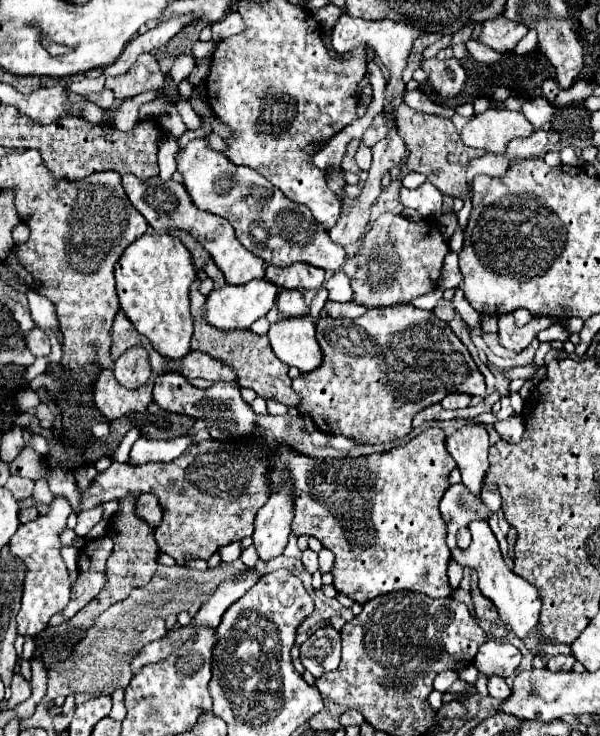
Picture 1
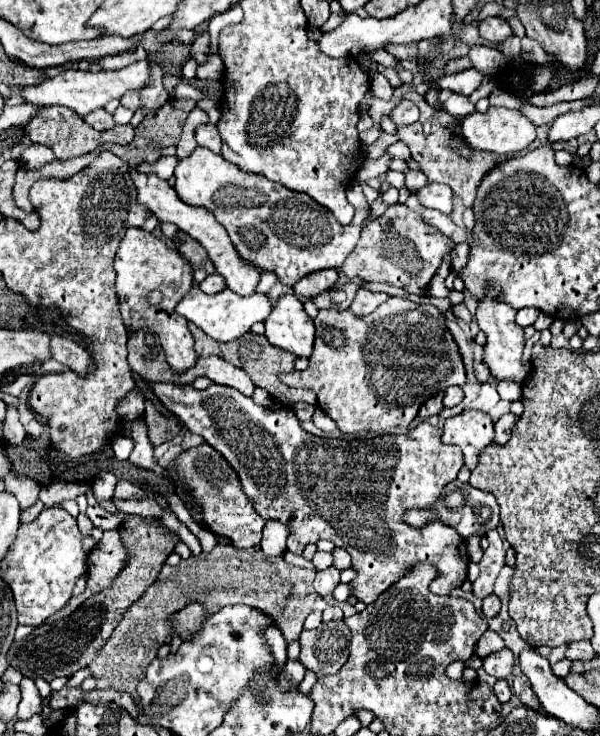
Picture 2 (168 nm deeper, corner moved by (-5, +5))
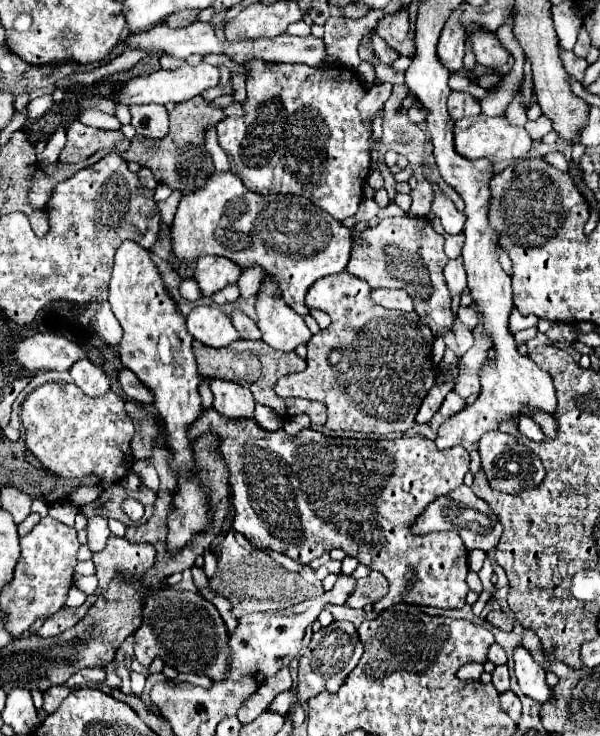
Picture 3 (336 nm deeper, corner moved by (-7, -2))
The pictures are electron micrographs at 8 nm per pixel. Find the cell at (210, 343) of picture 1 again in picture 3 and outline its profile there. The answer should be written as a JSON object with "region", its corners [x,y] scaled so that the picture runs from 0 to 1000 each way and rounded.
{"region":[[[393,462],[387,465],[387,470],[373,470],[373,473],[350,473],[340,470],[337,465],[320,465],[320,476],[327,484],[327,495],[330,495],[330,505],[337,514],[370,514],[370,516],[383,516],[393,519],[407,527],[417,527],[417,533],[423,535],[423,543],[430,549],[440,549],[447,554],[453,554],[467,568],[480,568],[480,565],[493,565],[493,563],[543,563],[543,552],[523,543],[503,543],[503,541],[467,541],[457,533],[457,522],[477,511],[477,508],[490,508],[510,500],[510,489],[503,489],[500,484],[493,484],[493,478],[467,478],[457,476],[453,470],[440,467],[437,462]]]}

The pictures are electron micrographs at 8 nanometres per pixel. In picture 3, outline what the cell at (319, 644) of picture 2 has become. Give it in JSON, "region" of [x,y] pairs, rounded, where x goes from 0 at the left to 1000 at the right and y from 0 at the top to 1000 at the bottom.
{"region":[[[553,845],[543,853],[533,853],[530,859],[520,861],[520,870],[513,875],[510,889],[500,894],[500,935],[497,943],[490,943],[488,938],[467,942],[447,959],[447,967],[460,967],[460,970],[475,971],[483,959],[497,951],[517,951],[533,940],[563,940],[563,935],[573,929],[573,924],[580,921],[580,916],[593,908],[600,891],[603,891],[607,880],[603,872],[597,867],[597,859],[590,853],[587,845]]]}

